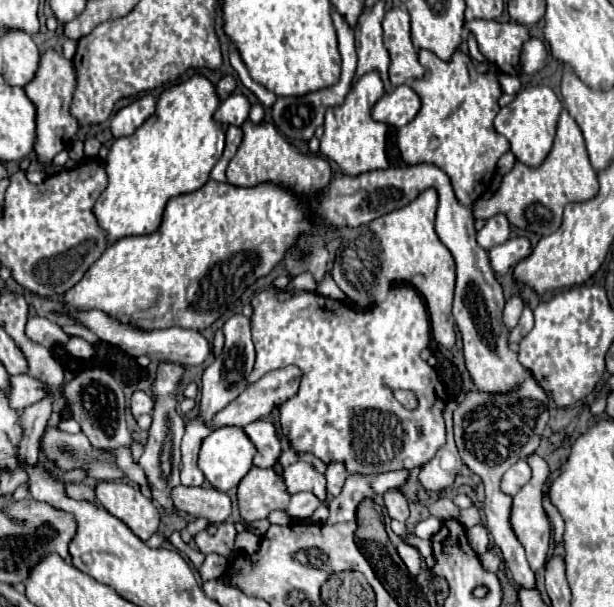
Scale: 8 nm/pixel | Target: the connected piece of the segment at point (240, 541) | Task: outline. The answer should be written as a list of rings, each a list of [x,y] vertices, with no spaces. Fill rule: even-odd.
[[[239,532],[235,536],[235,550],[253,554],[257,548],[259,548],[259,538],[255,534],[251,534],[251,532]]]

